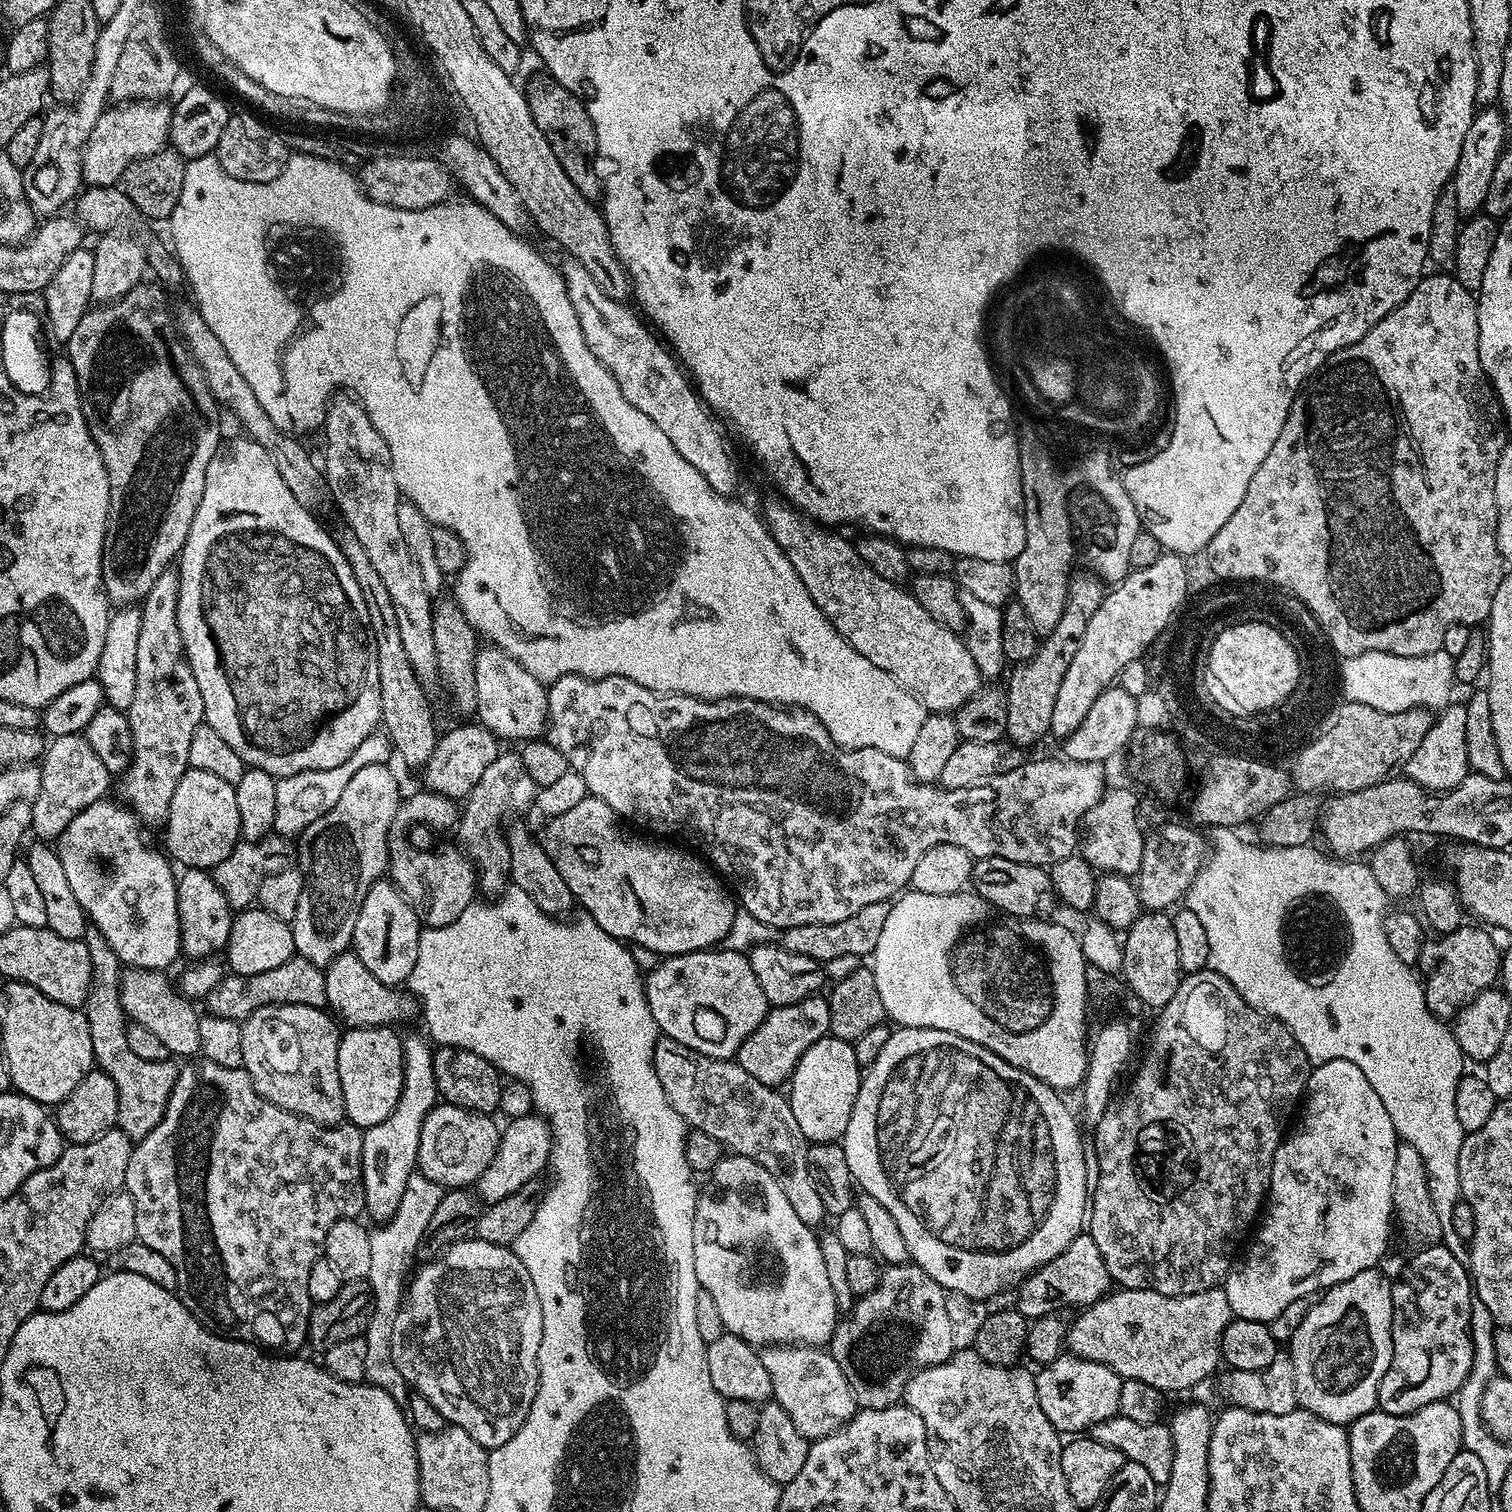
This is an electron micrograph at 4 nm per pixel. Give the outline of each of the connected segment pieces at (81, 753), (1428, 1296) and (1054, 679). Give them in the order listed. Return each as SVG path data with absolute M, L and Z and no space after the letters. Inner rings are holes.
M83 735L57 736L47 745L46 755L43 757L40 769L40 789L38 802L34 802L31 835L40 842L59 841L62 830L74 822L74 818L86 806L97 804L109 795L108 780L110 774L98 754L90 750L90 742L86 742Z
M1440 1242L1421 1247L1417 1252L1420 1253L1401 1270L1392 1285L1392 1357L1386 1374L1382 1374L1376 1399L1379 1411L1395 1416L1405 1416L1427 1404L1447 1401L1448 1395L1456 1394L1470 1374L1472 1362L1469 1328L1474 1287L1469 1269L1465 1261Z
M1077 575L1069 583L1068 601L1064 603L1056 627L1039 641L1036 655L1025 664L1017 664L1011 669L1012 677L1008 680L1008 686L1006 685L1008 699L1006 736L1017 746L1036 744L1044 735L1047 737L1051 733L1050 718L1054 715L1058 686L1062 686L1062 678L1066 678L1066 666L1070 666L1074 654L1078 654L1078 646L1086 622L1090 622L1094 610L1098 610L1098 606L1104 601L1105 585L1095 575L1080 575L1084 576Z

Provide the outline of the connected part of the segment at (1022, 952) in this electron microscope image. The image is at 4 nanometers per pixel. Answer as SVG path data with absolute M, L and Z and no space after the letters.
M992 924L981 932L976 931L969 931L961 939L952 958L952 977L958 990L962 990L962 994L982 1010L982 1014L994 1018L994 1022L1007 1032L1029 1032L1042 1026L1052 1013L1052 985L1041 953L1030 946L1015 927L1003 928L1000 924Z

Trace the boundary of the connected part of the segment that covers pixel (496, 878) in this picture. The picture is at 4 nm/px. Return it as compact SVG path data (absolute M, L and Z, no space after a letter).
M501 751L490 762L490 766L486 766L482 778L478 778L478 786L474 786L474 790L463 801L458 823L458 844L476 869L476 883L481 893L499 894L509 883L508 846L502 829L515 808L533 807L537 791L536 783L530 774L526 774L519 755L515 751Z

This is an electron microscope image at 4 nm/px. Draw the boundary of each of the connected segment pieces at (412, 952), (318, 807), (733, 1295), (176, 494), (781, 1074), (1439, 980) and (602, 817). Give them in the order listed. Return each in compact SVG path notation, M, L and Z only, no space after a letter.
M381 878L373 882L362 902L358 922L354 922L352 948L378 982L400 986L414 970L414 962L418 962L421 931L422 922L406 902L404 893L396 889L391 879Z
M377 730L372 732L342 766L330 766L330 770L310 770L309 772L299 772L293 776L285 776L277 779L275 805L274 805L274 832L277 836L285 838L299 837L310 822L322 818L338 798L342 798L342 790L346 790L346 782L362 770L362 766L374 766L375 764L388 764L394 752L391 741L383 731Z
M735 1154L725 1155L707 1173L708 1180L699 1189L696 1197L696 1213L694 1214L694 1270L700 1283L701 1289L714 1298L718 1306L718 1314L722 1314L722 1322L725 1329L735 1336L740 1336L748 1344L753 1346L792 1346L799 1342L804 1346L824 1346L831 1341L832 1333L836 1330L838 1317L836 1317L836 1296L837 1289L832 1287L830 1278L826 1274L826 1262L824 1261L824 1251L821 1243L816 1242L813 1229L798 1214L794 1214L794 1206L790 1206L790 1201L786 1199L786 1194L782 1194L782 1186L774 1182L774 1178L758 1162L754 1162L745 1156Z
M144 282L134 286L134 290L127 292L122 299L113 300L103 306L89 307L88 313L78 322L74 334L66 341L66 359L74 366L74 374L78 378L80 387L80 405L86 426L102 454L102 462L106 466L106 474L110 482L110 510L108 511L108 529L102 550L102 582L104 593L109 601L116 606L136 606L143 601L144 595L154 586L158 574L166 570L179 557L184 548L186 538L190 534L190 526L194 522L194 514L198 510L198 502L202 502L202 490L206 486L206 470L210 466L210 458L220 448L222 435L216 425L218 405L210 394L208 384L204 381L202 370L193 362L188 349L178 338L144 338Z
M820 994L807 996L805 1000L781 1008L773 1007L763 1022L744 1039L734 1059L742 1066L742 1070L746 1070L746 1074L750 1074L750 1078L758 1078L758 1082L769 1086L787 1085L802 1054L806 1054L814 1042L829 1035L829 1032L830 1010L827 999Z
M1462 926L1453 932L1445 932L1436 940L1436 958L1432 961L1431 968L1427 969L1426 979L1423 981L1424 997L1433 1016L1455 1017L1463 1005L1499 981L1502 963L1501 945L1496 945L1491 931L1480 926L1468 927Z
M590 794L585 800L578 802L578 806L566 810L566 814L551 817L545 824L548 825L544 828L544 836L542 835L544 849L550 862L554 862L562 882L566 882L571 890L573 901L579 907L581 904L588 911L585 913L590 919L615 940L629 945L641 944L652 952L664 952L660 954L670 957L681 956L684 952L711 949L719 945L731 930L738 908L729 889L718 879L717 873L691 851L688 853L680 848L671 848L668 845L671 843L668 842L651 844L650 841L627 832L623 828L625 825L621 817L597 796Z

